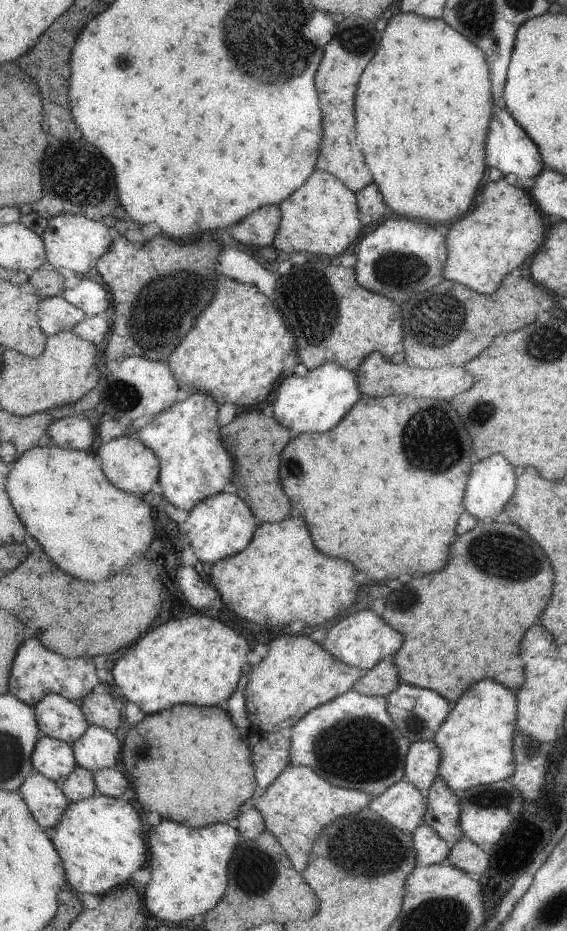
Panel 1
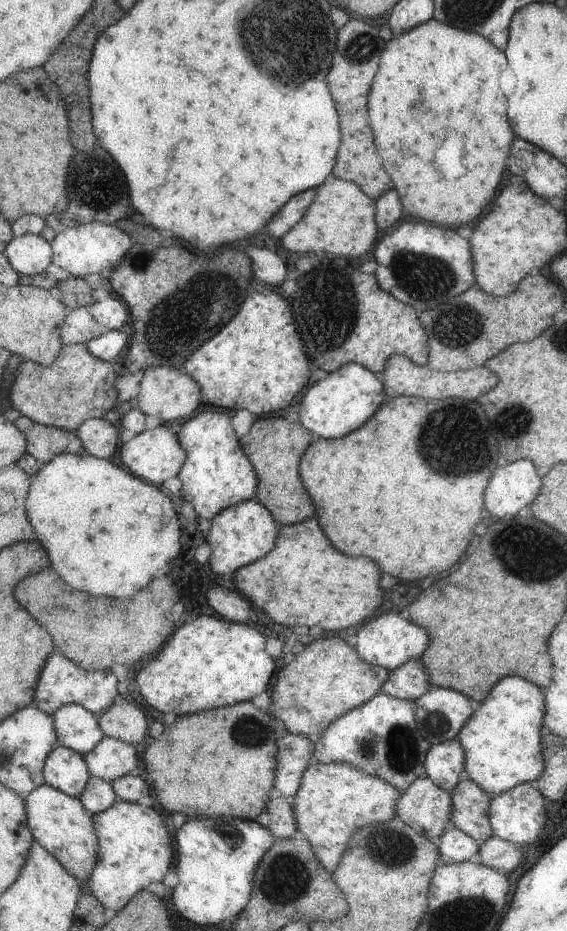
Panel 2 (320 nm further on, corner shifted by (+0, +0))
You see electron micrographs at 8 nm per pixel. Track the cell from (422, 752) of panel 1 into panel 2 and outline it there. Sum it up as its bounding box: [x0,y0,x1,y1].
[424,738,465,793]

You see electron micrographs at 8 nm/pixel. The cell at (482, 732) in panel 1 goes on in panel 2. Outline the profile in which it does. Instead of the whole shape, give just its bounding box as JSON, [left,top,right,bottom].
[455,676,546,796]

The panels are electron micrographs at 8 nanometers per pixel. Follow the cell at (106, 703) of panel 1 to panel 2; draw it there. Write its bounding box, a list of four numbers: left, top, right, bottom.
[100,698,149,744]

